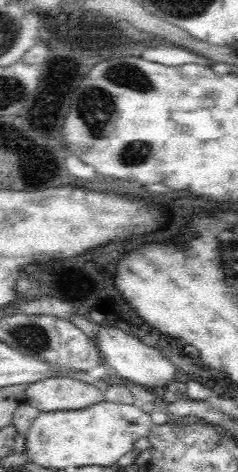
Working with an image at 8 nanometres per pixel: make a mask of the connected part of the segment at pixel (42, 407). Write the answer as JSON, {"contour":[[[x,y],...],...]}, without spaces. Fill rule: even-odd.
{"contour":[[[58,377],[32,383],[26,392],[26,399],[27,404],[40,413],[84,410],[105,401],[104,393],[96,386]]]}

